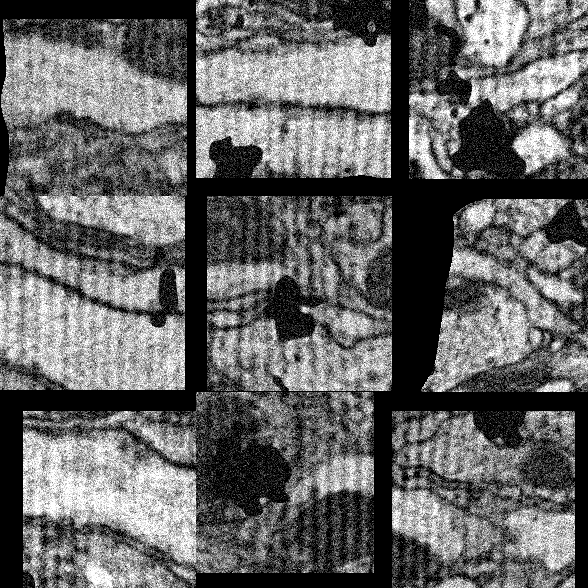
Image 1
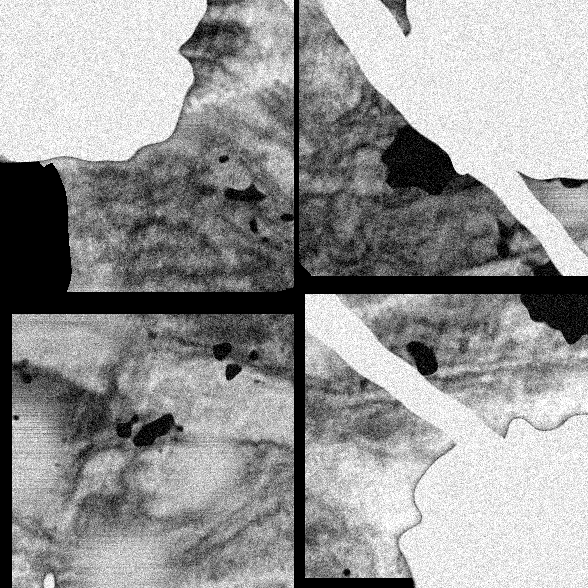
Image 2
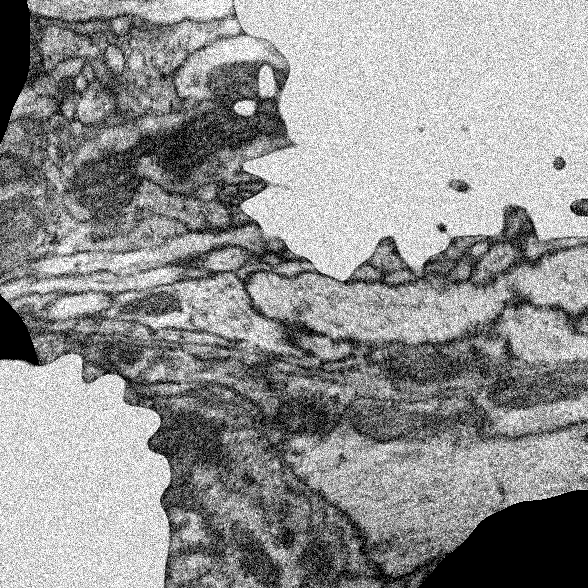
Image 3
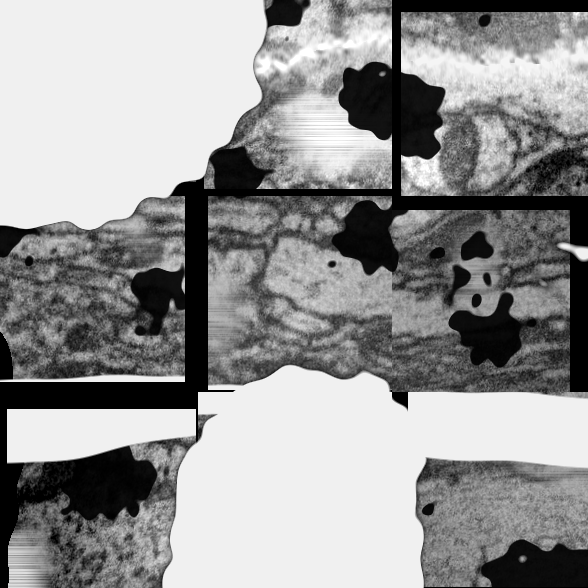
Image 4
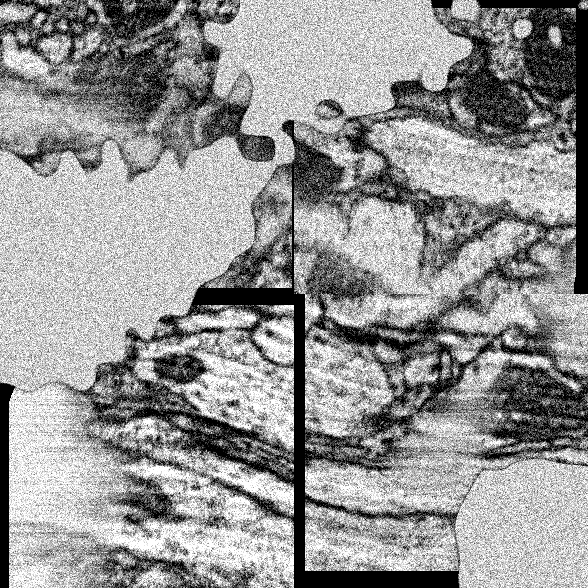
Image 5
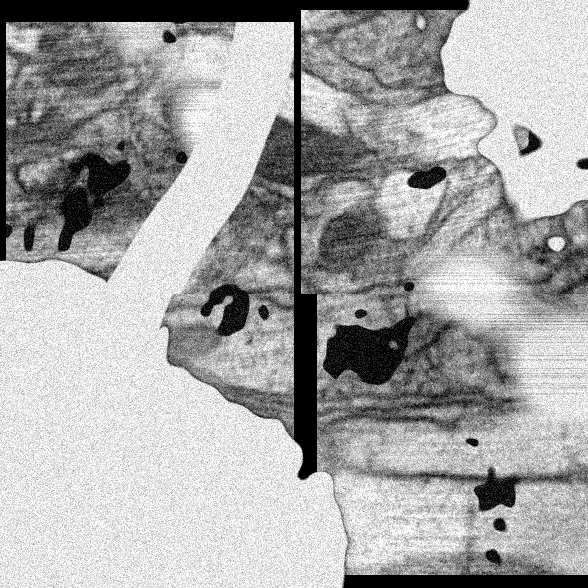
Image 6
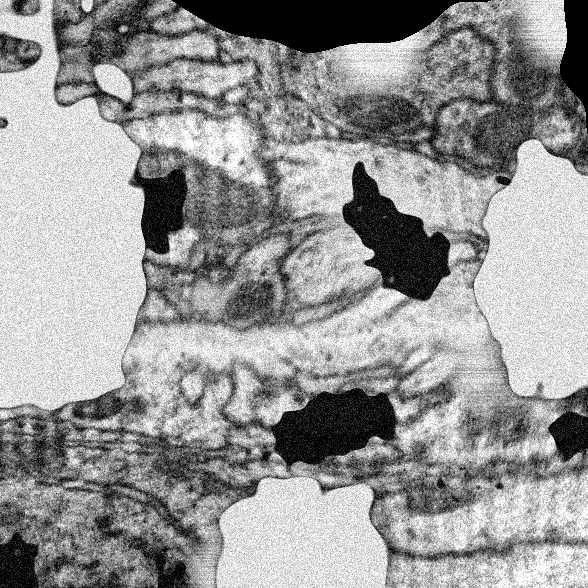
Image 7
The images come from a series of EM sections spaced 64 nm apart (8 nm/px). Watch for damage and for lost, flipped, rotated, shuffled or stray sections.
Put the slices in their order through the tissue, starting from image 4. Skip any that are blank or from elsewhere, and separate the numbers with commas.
4, 3, 7, 2, 6, 5, 1

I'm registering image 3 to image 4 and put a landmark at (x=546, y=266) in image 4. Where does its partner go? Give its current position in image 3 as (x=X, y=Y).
(x=528, y=237)

